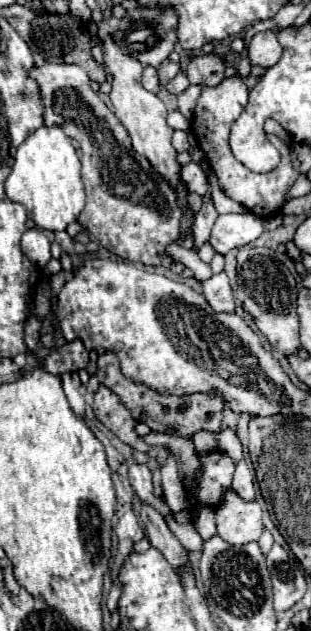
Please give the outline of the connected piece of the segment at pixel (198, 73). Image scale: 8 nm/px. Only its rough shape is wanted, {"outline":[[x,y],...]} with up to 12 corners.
{"outline":[[215,53],[193,57],[189,81],[217,85],[225,61]]}

